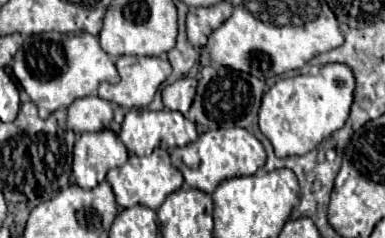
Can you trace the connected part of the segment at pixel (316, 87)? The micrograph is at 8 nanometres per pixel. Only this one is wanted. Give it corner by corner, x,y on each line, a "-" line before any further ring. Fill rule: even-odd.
325,65
325,67
321,67
321,73
317,77
315,75
307,75
307,77
295,75
295,77
279,79
263,95
261,109
259,109
259,129
271,141
277,157
285,159
291,155
305,155
305,153
313,151
325,137
329,137
333,131
337,131
345,125
347,117
349,117
351,103
353,103
354,91
355,79
347,65

